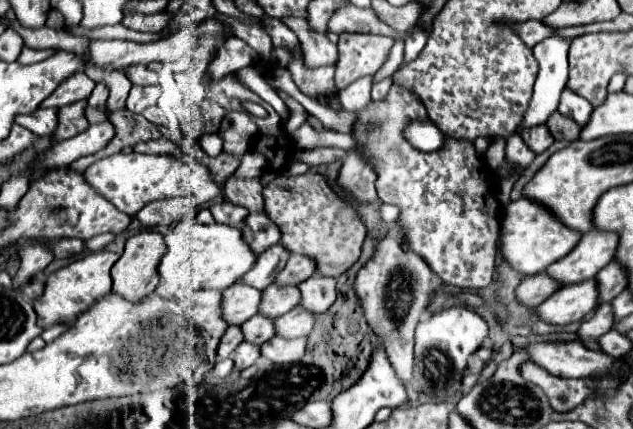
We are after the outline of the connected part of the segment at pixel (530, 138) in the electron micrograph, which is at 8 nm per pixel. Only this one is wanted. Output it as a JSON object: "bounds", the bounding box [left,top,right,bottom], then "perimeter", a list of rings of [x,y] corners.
{"bounds":[521,125,553,155],"perimeter":[[[539,125],[539,127],[533,127],[533,129],[525,129],[521,137],[523,137],[525,145],[537,155],[543,153],[545,149],[549,149],[551,143],[553,143],[553,137],[549,137],[549,129],[545,125]]]}

